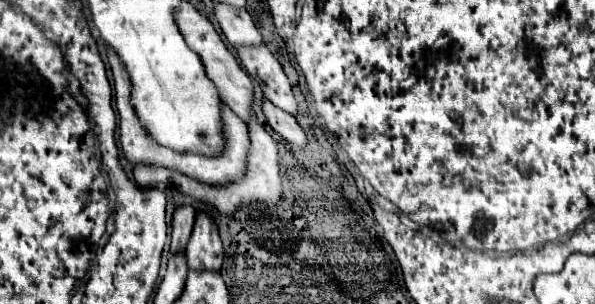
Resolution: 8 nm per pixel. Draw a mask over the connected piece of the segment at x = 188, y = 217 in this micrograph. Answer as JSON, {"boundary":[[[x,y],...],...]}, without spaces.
{"boundary":[[[180,205],[174,209],[172,215],[172,237],[170,237],[170,251],[178,253],[186,249],[186,243],[190,239],[192,227],[194,227],[196,211],[192,205]]]}

